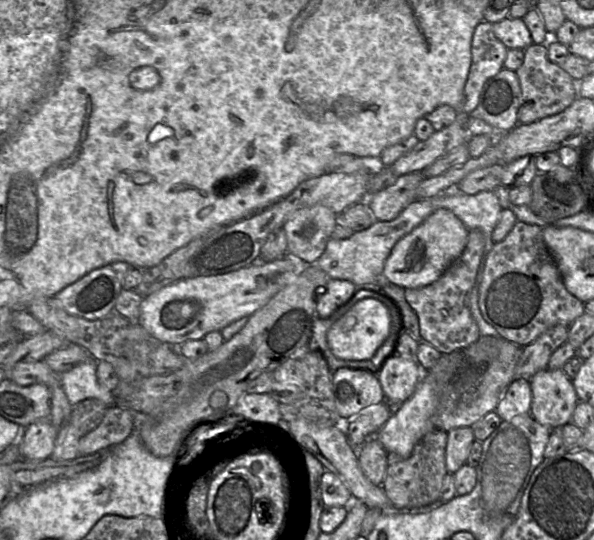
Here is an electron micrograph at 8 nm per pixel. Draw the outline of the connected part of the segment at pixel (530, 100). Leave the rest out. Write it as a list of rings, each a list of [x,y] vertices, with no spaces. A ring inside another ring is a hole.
[[[533,43],[524,50],[524,61],[515,71],[521,88],[520,124],[530,124],[562,112],[578,97],[578,83],[548,58],[547,43]]]

